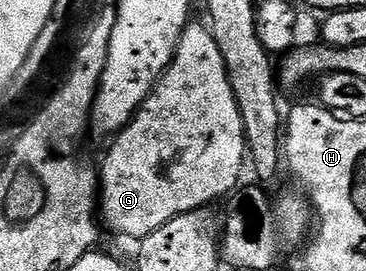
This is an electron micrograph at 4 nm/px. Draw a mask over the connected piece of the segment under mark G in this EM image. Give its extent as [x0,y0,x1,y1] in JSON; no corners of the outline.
[100,20,248,238]

